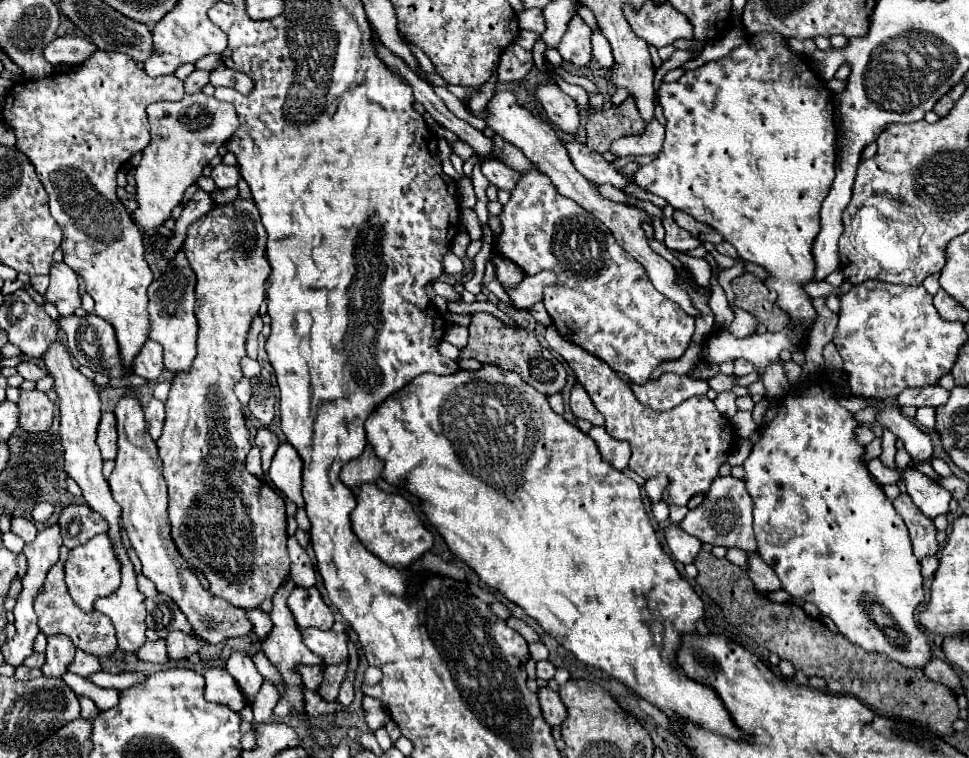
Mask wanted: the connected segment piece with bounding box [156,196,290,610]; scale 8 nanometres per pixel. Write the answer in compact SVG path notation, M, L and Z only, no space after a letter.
M238 196L238 200L224 204L224 206L214 206L208 214L204 214L200 220L196 220L190 228L188 228L188 236L184 242L184 252L186 258L190 262L190 268L196 274L196 320L198 320L198 354L192 362L192 368L188 372L182 372L182 376L174 376L172 380L172 388L170 388L170 396L166 400L166 424L162 430L162 436L158 438L156 446L158 446L158 454L162 458L162 468L164 468L164 480L168 486L168 496L170 496L170 506L168 506L168 514L170 514L170 522L172 522L172 538L180 550L180 554L190 562L192 568L200 570L204 574L204 578L210 582L210 592L218 598L224 598L226 602L230 602L232 606L238 608L258 608L266 598L272 598L276 594L276 590L284 584L284 578L290 572L290 558L286 552L286 512L284 512L284 500L274 494L270 490L270 486L266 486L260 478L252 476L246 470L246 454L250 450L250 432L244 424L244 414L242 414L242 404L238 402L238 398L234 396L234 386L236 382L240 382L240 378L244 376L240 370L240 360L246 356L246 340L248 340L248 332L250 332L250 324L252 320L258 316L260 304L266 298L266 282L270 276L270 264L266 260L266 230L260 222L260 212L256 208L256 204L252 200L244 200Z

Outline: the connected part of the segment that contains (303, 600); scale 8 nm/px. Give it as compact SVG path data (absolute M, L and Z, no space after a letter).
M314 586L294 588L288 596L288 608L300 632L310 626L320 630L330 630L334 624L332 610L324 604L324 600L320 598L320 592Z

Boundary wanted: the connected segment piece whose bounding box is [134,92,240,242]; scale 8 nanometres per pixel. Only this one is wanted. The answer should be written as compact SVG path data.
M202 92L184 94L178 102L150 104L146 112L152 126L152 140L144 148L142 160L134 170L138 202L134 220L154 242L154 236L158 234L156 228L170 218L170 212L180 204L184 190L202 176L202 168L218 154L218 148L232 138L240 122L232 104L220 102Z

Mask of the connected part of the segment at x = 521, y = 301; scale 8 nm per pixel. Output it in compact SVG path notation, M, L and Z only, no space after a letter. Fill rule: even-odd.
M544 270L534 276L524 276L520 284L506 288L506 294L510 296L510 302L516 310L530 310L536 302L542 300L542 290L548 284L556 284L556 274Z

